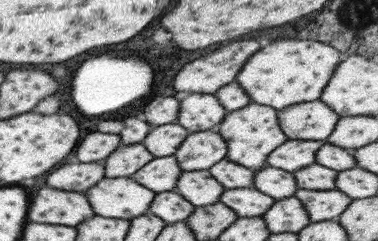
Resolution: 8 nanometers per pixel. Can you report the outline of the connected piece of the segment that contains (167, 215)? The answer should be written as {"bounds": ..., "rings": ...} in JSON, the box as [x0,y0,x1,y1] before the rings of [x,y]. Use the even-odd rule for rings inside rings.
{"bounds":[148,191,194,224],"rings":[[[176,191],[155,193],[148,212],[159,217],[165,224],[184,221],[191,216],[194,205],[187,203]]]}

